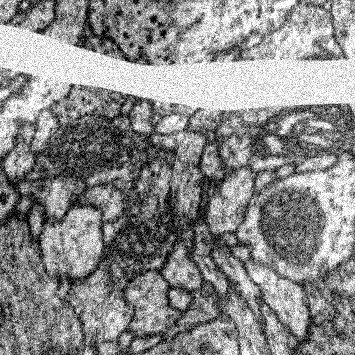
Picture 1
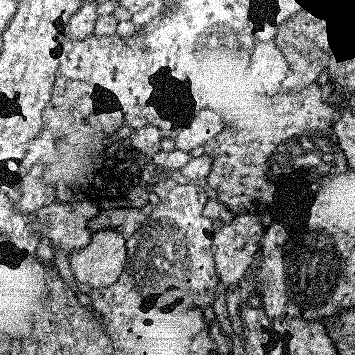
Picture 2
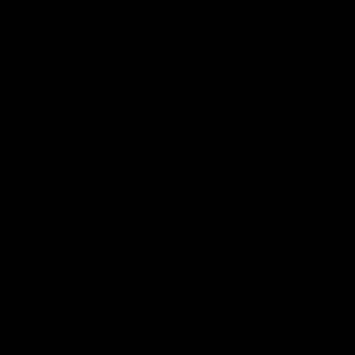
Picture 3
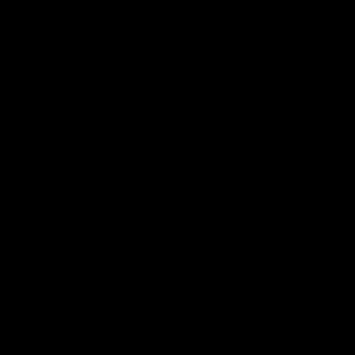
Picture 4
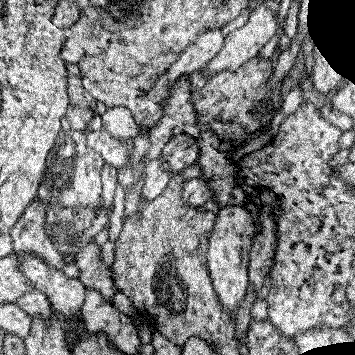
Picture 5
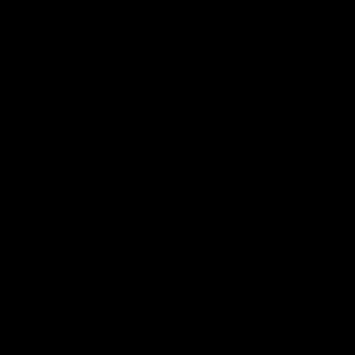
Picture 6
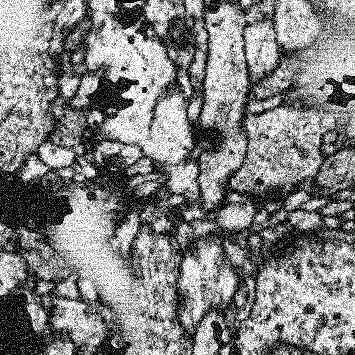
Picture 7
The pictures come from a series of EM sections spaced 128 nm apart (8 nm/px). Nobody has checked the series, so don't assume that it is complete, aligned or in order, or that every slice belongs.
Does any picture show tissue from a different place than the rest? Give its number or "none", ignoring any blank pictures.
none

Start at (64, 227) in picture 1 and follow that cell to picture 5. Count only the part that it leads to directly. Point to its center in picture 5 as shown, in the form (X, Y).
(100, 317)

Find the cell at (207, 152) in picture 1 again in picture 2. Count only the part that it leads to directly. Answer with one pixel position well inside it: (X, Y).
(217, 211)

